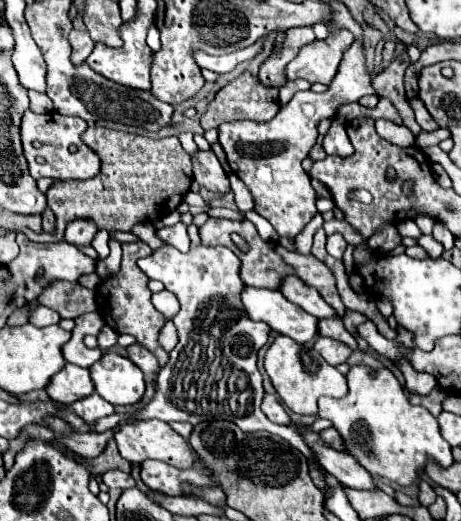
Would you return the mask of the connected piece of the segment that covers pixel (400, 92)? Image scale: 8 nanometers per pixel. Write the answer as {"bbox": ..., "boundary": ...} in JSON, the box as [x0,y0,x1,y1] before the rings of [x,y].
{"bbox":[372,51,420,135],"boundary":[[[404,51],[380,75],[372,79],[372,85],[380,97],[388,97],[394,103],[394,107],[398,109],[398,113],[402,117],[402,123],[414,135],[418,135],[420,125],[414,119],[414,111],[412,111],[410,103],[406,103],[406,91],[404,91],[404,81],[402,81],[408,65],[410,65],[410,59],[408,59],[408,53]]]}

